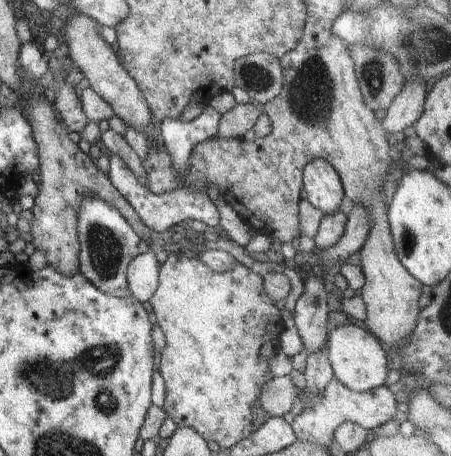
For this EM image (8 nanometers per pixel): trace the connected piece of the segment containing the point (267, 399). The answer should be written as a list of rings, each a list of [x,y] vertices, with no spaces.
[[[290,376],[273,377],[259,393],[259,408],[266,417],[283,418],[293,408],[298,397],[302,395],[298,393]]]

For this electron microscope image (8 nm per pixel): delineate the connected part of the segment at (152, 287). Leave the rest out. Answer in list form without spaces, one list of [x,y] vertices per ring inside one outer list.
[[[152,245],[146,253],[136,256],[128,264],[127,288],[140,303],[149,302],[159,286],[160,256],[158,247]]]

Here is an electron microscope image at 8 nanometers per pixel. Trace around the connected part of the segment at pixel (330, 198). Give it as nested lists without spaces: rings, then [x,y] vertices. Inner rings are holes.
[[[313,159],[303,169],[303,190],[308,202],[325,215],[339,211],[345,198],[336,170],[321,159]]]

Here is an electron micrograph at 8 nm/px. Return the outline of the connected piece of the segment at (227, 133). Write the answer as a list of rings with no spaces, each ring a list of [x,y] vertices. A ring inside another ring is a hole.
[[[238,103],[229,112],[221,115],[217,129],[218,139],[242,138],[256,125],[261,107],[254,103]]]

